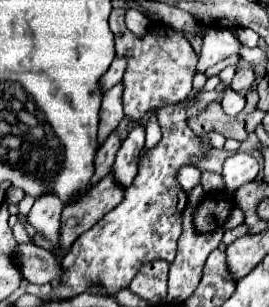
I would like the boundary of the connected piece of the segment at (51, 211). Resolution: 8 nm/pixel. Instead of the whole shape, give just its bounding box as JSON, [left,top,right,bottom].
[28,194,64,248]

